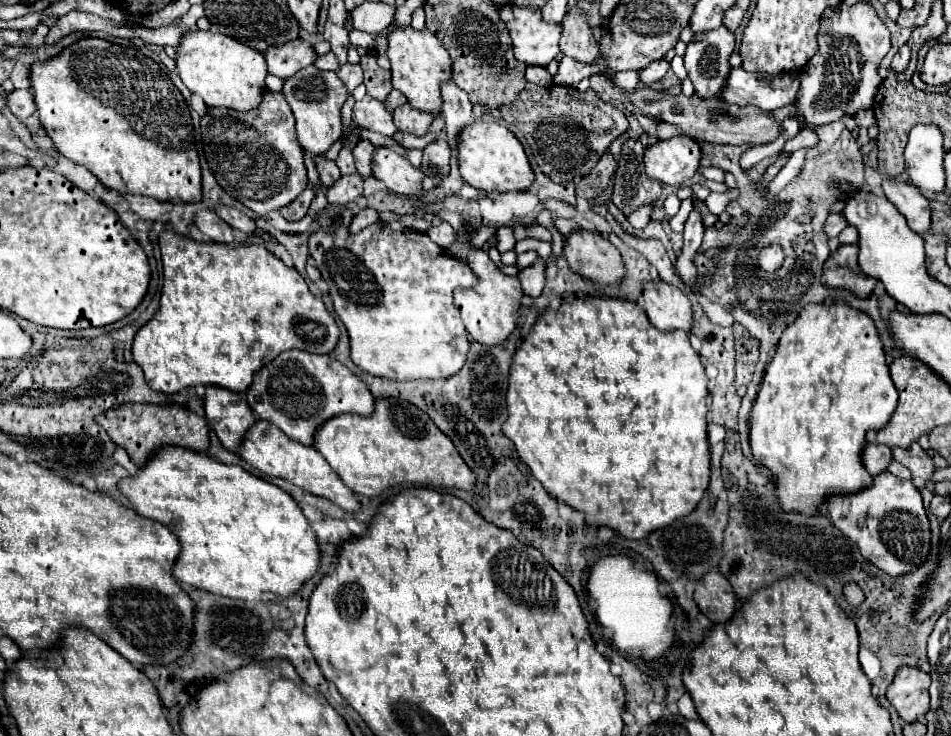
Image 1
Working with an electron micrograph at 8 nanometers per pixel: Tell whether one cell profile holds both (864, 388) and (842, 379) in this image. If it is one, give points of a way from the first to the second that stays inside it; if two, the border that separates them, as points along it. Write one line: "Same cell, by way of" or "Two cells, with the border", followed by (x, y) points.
Same cell, by way of (866, 394)

